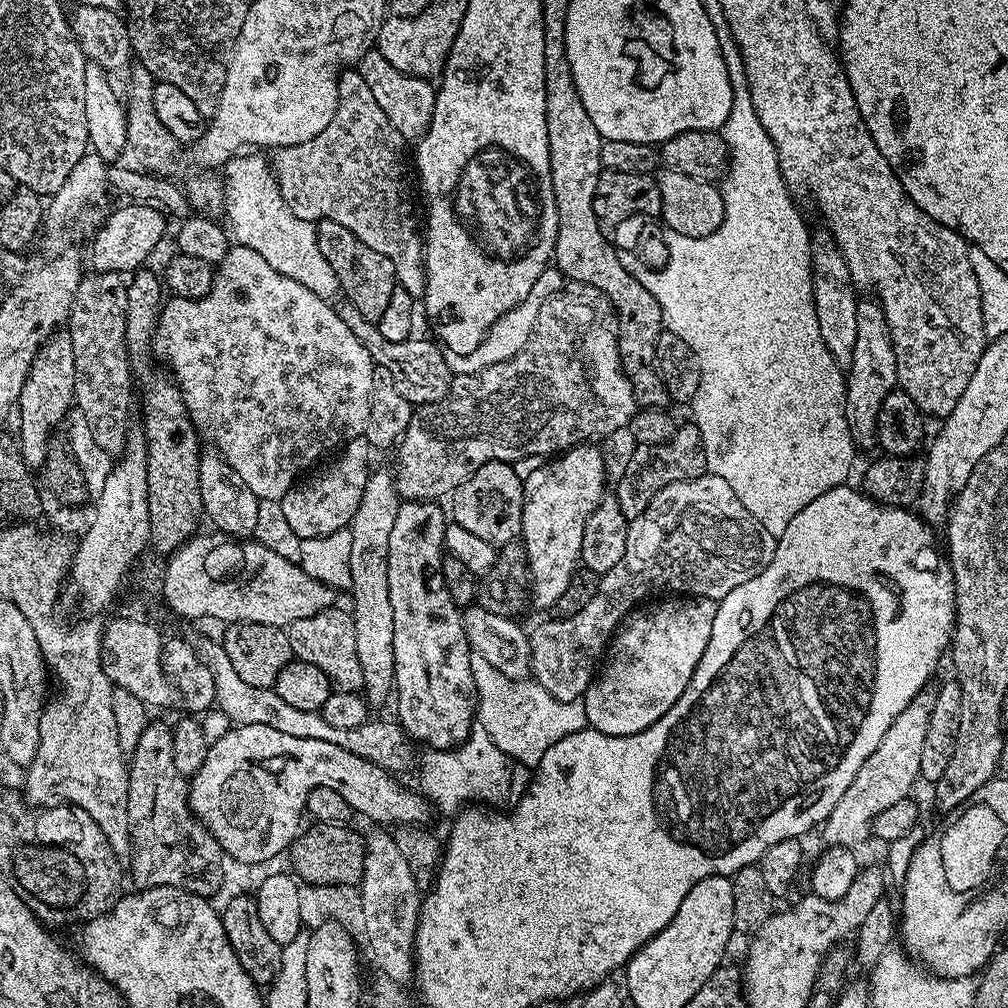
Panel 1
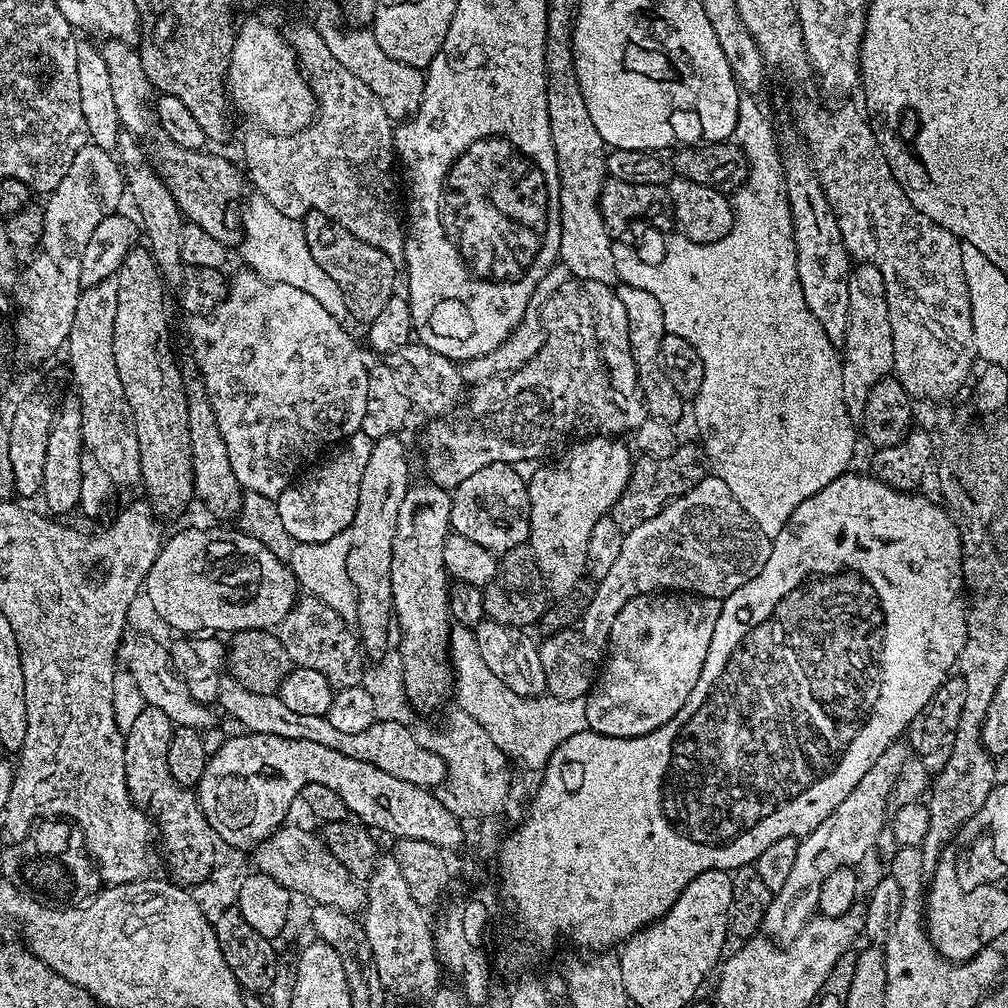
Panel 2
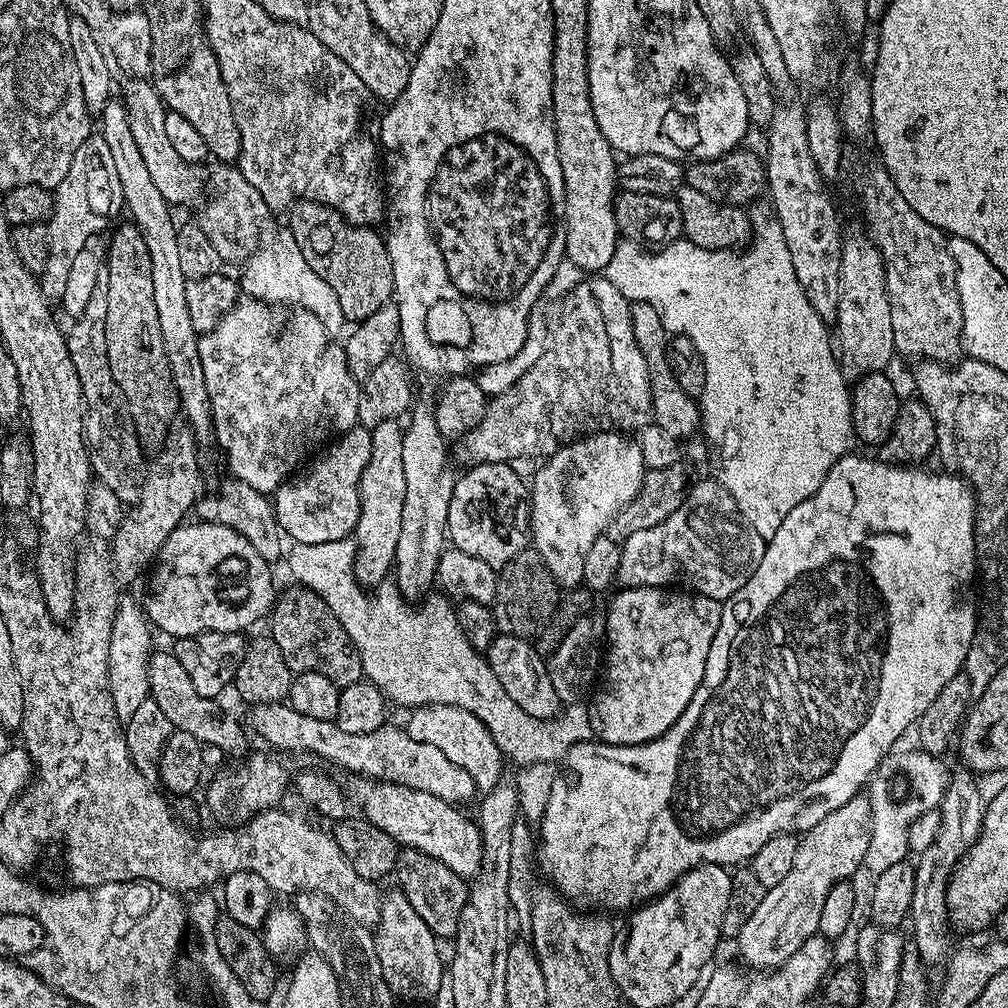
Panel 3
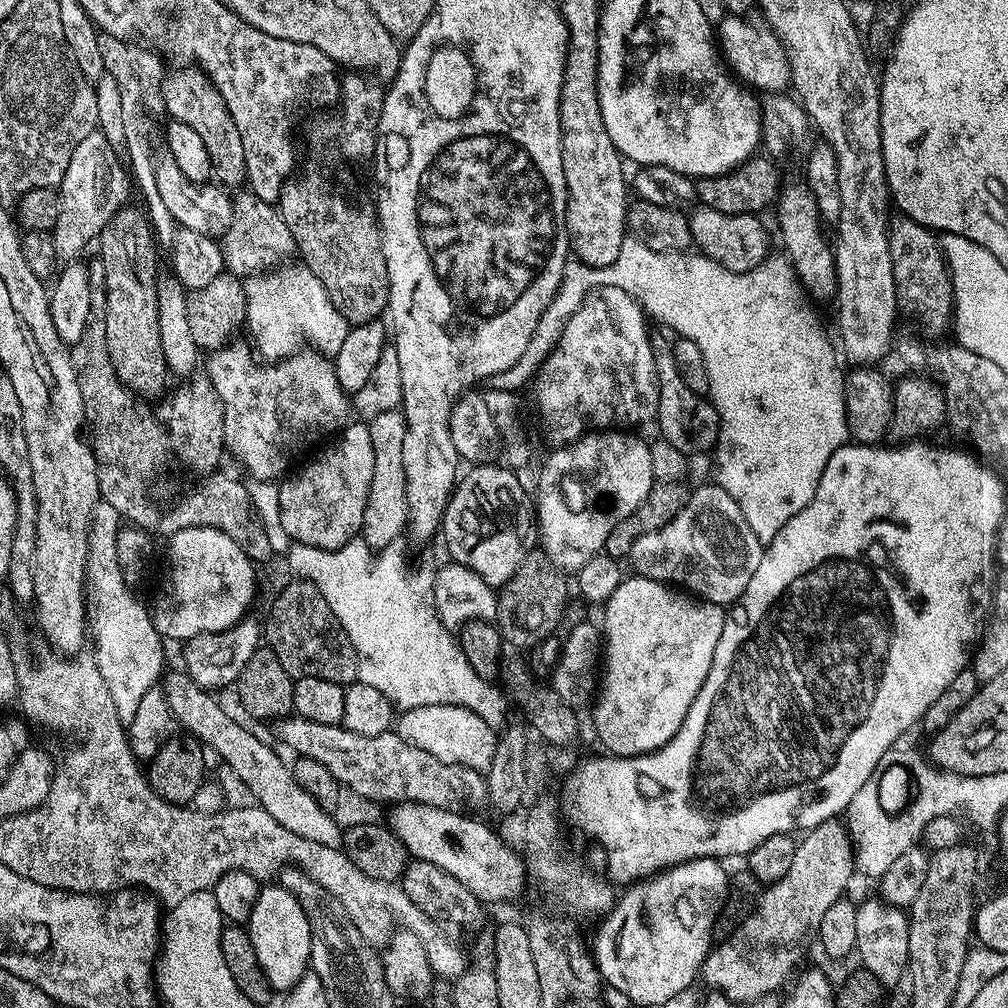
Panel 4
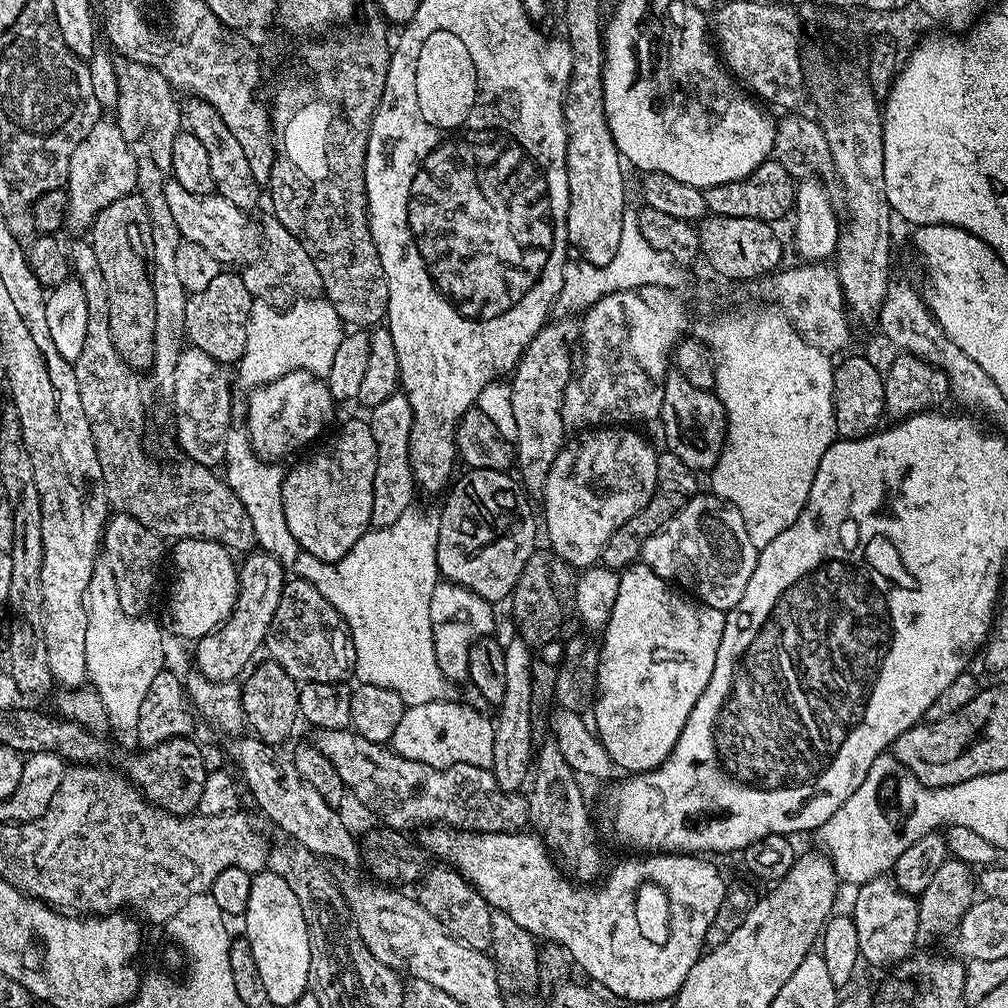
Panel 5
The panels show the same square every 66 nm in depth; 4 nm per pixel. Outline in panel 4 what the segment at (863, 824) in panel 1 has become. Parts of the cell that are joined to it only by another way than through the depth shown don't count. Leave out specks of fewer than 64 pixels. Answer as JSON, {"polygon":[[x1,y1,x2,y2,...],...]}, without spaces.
{"polygon":[[839,819,822,822,816,828,805,831,803,836,794,850,794,863,790,865,790,870,781,880,763,889,756,909,726,942,717,943,704,960,702,980,712,990,718,990,719,995,728,997,737,1005,747,1005,753,1000,771,997,776,994,772,992,785,987,784,979,797,971,796,963,807,954,811,944,813,947,826,910,830,910,830,906,834,906,834,902,838,902,847,893,844,891,847,890,852,876,854,877,854,849,846,835,845,825]]}

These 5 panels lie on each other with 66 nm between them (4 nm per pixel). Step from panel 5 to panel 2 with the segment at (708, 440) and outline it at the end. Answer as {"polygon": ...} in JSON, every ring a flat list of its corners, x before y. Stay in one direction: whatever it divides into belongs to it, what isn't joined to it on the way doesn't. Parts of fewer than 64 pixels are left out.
{"polygon":[[620,284,616,288,616,293,622,306,626,306,630,354,634,358,636,376,640,379,640,393,644,396,647,415,653,420,661,420,673,426,679,425,678,422,683,418,684,412,686,416,686,402,674,390,673,384,660,366,662,338,666,334,662,306,658,306,658,298,654,298,654,294,650,294,646,290,632,288,629,284]]}

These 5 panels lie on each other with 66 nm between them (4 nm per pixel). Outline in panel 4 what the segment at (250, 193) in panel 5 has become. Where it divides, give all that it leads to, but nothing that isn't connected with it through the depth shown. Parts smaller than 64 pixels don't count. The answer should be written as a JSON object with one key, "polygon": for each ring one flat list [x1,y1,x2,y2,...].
{"polygon":[[196,66,177,67,165,75,163,91,167,115,178,122,186,122,186,126,191,126,202,142,206,142,213,177,228,190,243,185,248,175,246,153,242,151,242,134,238,134,238,126,234,126,234,118,230,118,230,110,226,110,222,94,218,94,205,72]]}

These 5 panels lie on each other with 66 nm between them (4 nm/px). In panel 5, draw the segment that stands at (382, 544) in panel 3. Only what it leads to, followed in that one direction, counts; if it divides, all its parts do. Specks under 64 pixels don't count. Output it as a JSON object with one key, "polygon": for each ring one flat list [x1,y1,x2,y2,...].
{"polygon":[[403,394,386,398,386,402,382,402,376,408,371,409,370,423,374,434,374,442,378,446,378,462,374,470,374,506,372,507,371,527,386,528,394,522,398,522,398,518,402,518,402,514,406,514,406,510,413,507,412,495,417,495,418,492,418,485,410,464,410,430,412,429,410,402]]}

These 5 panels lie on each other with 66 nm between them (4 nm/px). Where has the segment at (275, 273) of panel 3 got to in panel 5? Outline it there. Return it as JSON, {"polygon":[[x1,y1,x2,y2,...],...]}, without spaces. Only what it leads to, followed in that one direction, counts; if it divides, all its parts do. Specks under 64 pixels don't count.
{"polygon":[[297,299,285,308,253,303,246,326,246,350,235,365,234,380,244,390,269,384,291,372,311,372,327,378,334,353,342,346,346,325,327,299]]}

